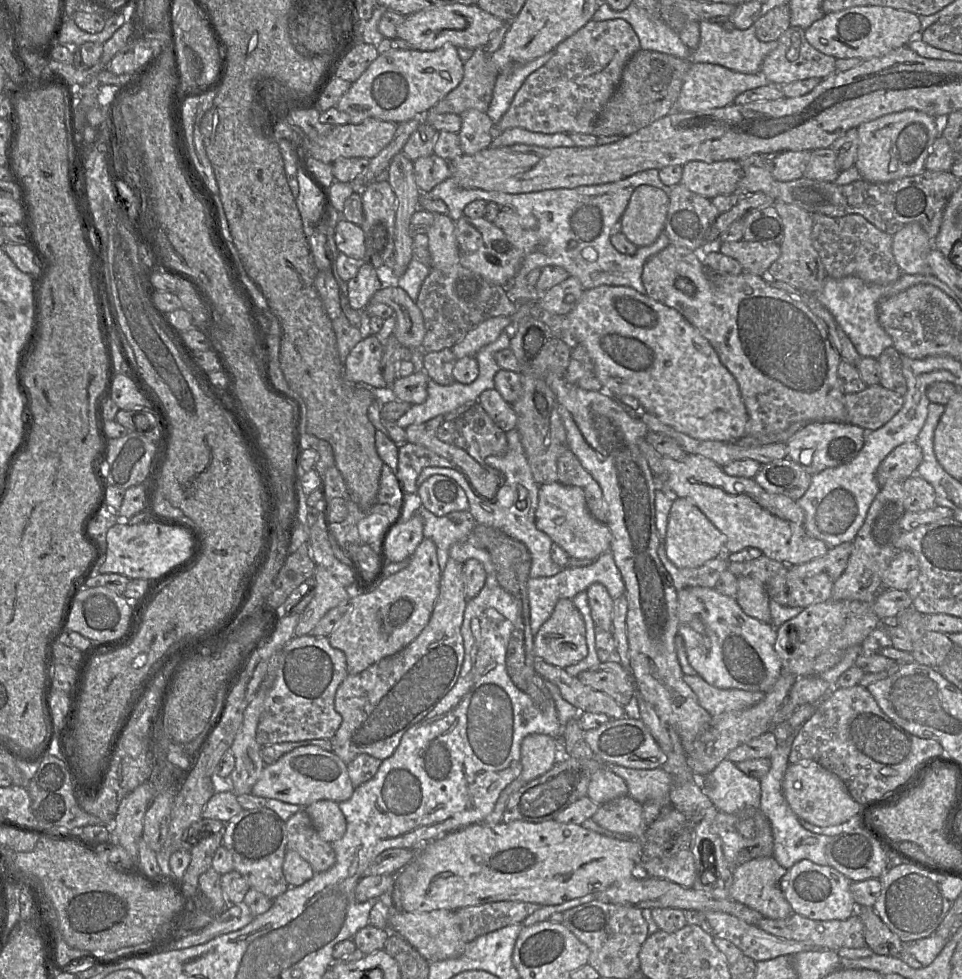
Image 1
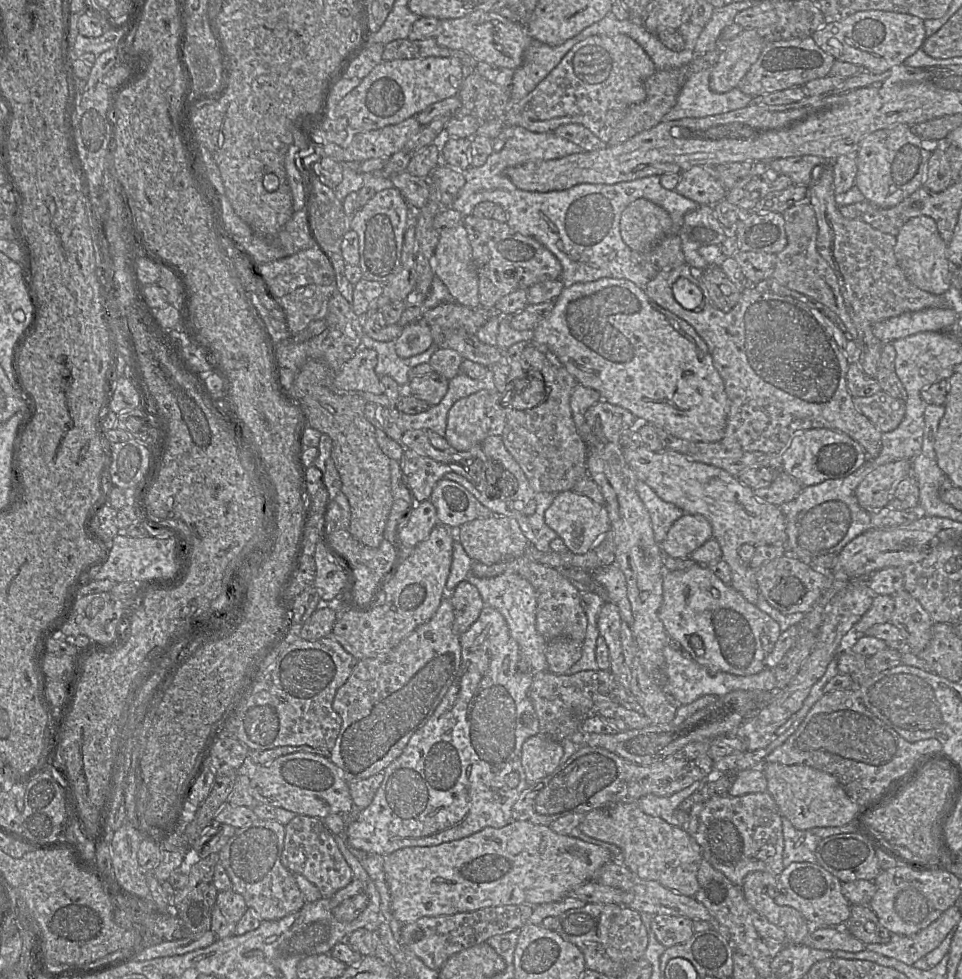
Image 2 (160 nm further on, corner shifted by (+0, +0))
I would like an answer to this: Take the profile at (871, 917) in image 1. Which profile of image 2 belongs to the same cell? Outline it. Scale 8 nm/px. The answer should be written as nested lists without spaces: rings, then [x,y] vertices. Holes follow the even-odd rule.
[[[852,905],[846,930],[864,944],[888,943],[892,934],[886,929],[869,905]]]

